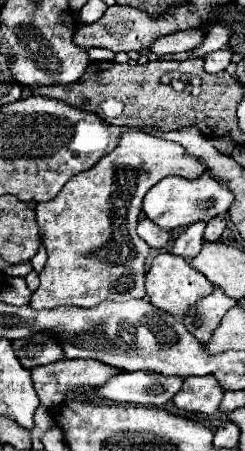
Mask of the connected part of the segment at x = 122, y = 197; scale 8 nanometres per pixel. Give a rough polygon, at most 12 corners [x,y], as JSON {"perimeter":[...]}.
{"perimeter":[[126,130],[36,206],[32,308],[144,298],[144,194],[208,170]]}

